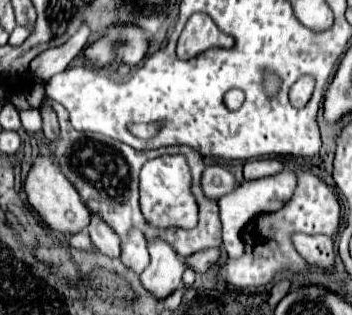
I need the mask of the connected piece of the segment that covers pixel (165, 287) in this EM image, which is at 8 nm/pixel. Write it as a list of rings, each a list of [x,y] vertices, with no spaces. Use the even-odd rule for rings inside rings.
[[[165,239],[149,241],[151,263],[141,273],[141,281],[145,289],[149,289],[155,297],[163,299],[175,289],[183,287],[183,273],[187,269],[185,259],[177,255],[175,247]]]

